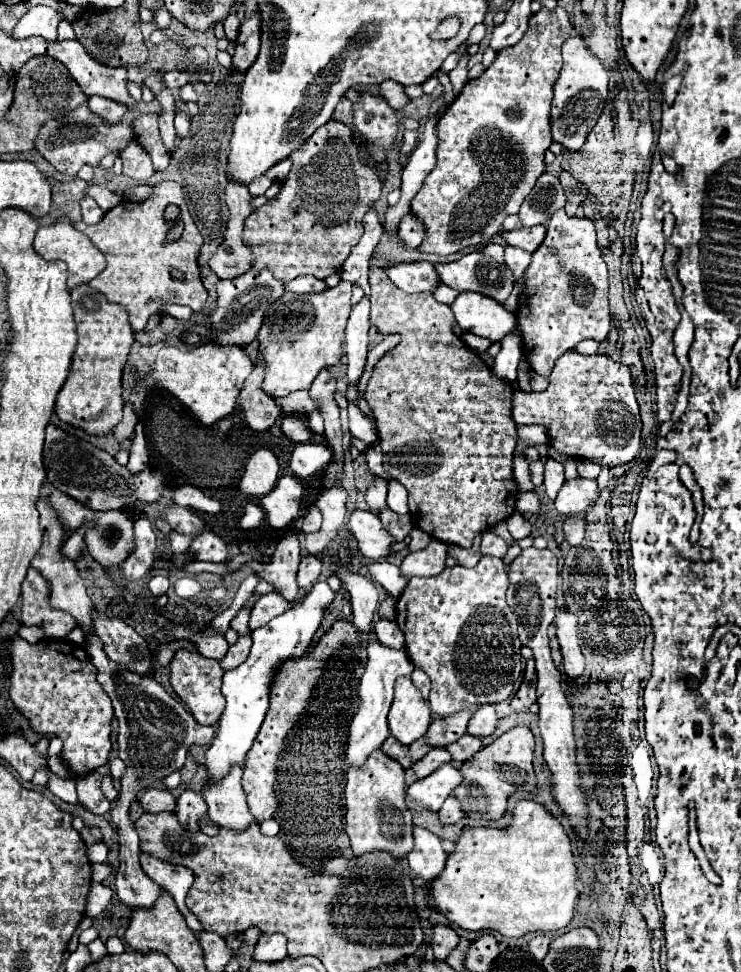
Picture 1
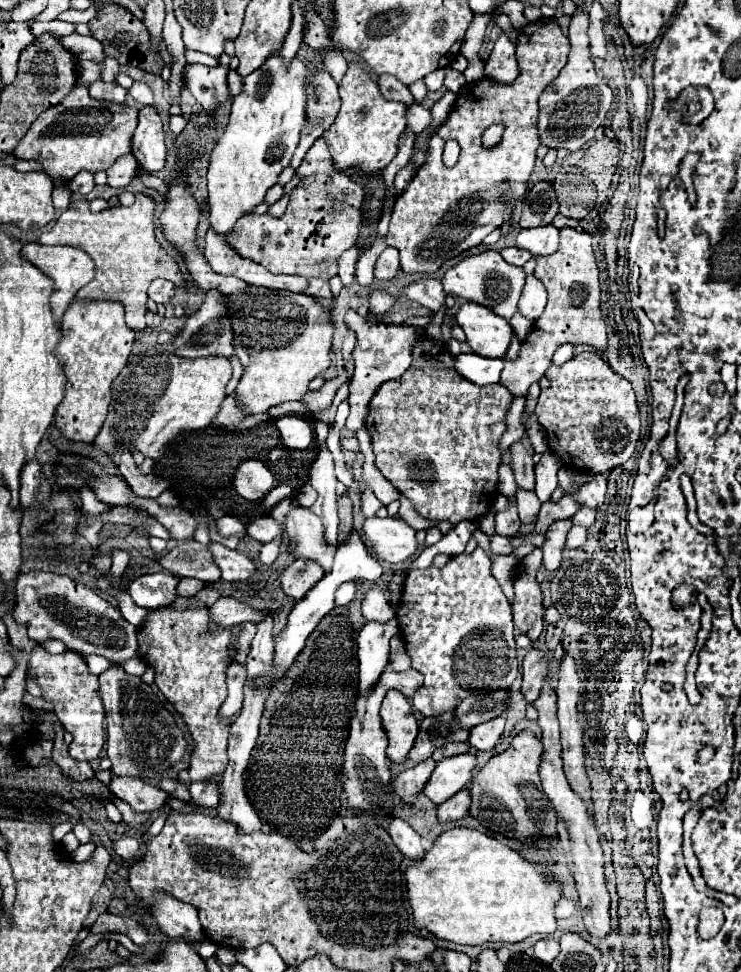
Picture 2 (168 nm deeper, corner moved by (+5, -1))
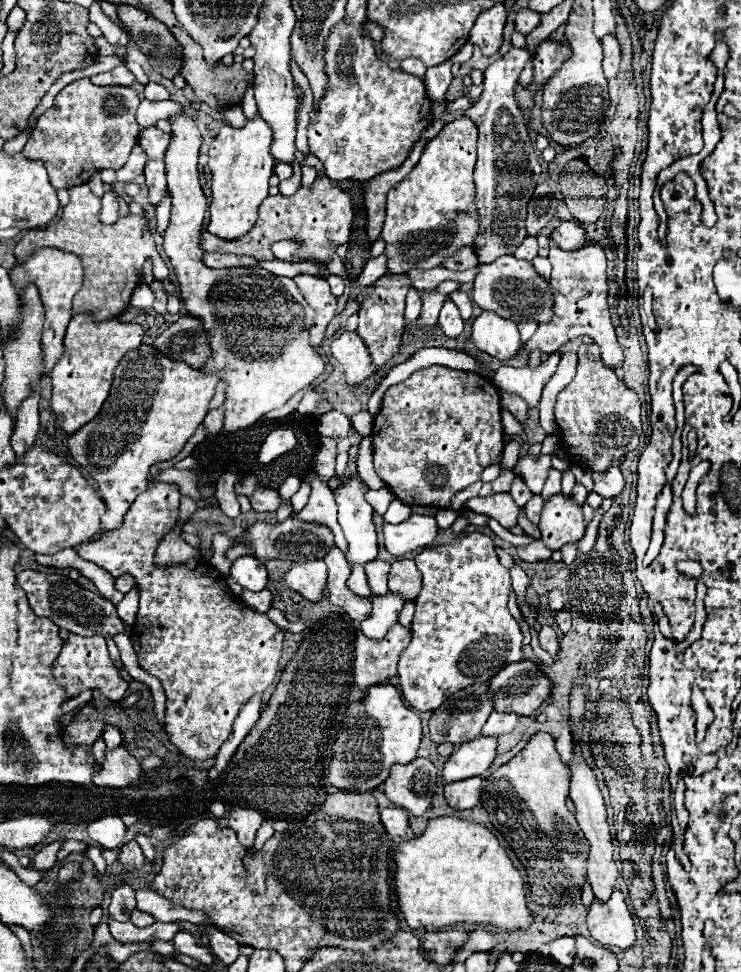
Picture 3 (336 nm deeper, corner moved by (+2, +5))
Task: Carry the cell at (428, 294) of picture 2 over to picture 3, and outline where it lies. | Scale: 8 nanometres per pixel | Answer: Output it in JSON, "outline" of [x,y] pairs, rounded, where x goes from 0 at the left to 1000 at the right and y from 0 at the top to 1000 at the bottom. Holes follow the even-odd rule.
{"outline":[[[603,308],[598,312],[592,332],[595,332],[595,336],[598,336],[598,341],[601,341],[603,347],[617,347],[628,338],[628,332],[625,332],[625,328],[619,324],[619,318],[617,318],[617,314],[609,308]]]}

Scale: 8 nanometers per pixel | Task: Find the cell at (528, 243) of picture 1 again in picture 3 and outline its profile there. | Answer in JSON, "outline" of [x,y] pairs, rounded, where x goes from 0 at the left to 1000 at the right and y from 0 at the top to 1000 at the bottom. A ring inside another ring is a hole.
{"outline":[[[757,227],[754,234],[744,240],[744,248],[760,258],[779,256],[789,250],[789,238],[773,227]]]}

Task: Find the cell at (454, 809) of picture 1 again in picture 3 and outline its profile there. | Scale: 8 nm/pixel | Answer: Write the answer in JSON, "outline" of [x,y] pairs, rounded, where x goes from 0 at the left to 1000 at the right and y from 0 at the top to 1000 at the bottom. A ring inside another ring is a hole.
{"outline":[[[633,799],[625,803],[614,803],[609,808],[601,808],[603,828],[611,834],[625,834],[625,832],[641,830],[649,820],[649,810],[652,810],[649,799]]]}

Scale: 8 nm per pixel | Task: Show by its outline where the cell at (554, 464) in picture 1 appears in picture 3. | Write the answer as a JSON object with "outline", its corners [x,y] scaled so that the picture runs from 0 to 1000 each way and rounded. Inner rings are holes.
{"outline":[[[746,466],[744,468],[725,468],[725,470],[722,468],[709,468],[695,478],[695,487],[700,487],[709,493],[711,501],[719,507],[730,507],[730,503],[738,495],[741,483],[746,480],[744,474],[746,474]]]}

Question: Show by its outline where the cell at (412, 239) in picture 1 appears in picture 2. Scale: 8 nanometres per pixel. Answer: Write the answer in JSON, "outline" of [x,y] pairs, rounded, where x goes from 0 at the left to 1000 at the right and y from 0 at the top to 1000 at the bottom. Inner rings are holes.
{"outline":[[[521,254],[505,273],[507,287],[529,287],[537,281],[537,256]]]}

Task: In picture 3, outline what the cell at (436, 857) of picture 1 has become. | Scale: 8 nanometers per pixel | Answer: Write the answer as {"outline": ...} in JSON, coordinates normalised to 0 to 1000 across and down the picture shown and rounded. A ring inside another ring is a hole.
{"outline":[[[525,830],[525,832],[514,832],[514,845],[522,853],[522,857],[533,863],[544,863],[552,855],[552,843],[549,836],[538,830]]]}

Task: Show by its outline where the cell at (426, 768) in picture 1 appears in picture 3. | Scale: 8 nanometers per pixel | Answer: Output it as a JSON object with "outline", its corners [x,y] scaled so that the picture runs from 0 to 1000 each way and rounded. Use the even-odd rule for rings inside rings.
{"outline":[[[563,779],[549,787],[530,787],[525,799],[520,801],[520,818],[536,830],[544,830],[555,838],[571,838],[584,812],[590,810],[592,791],[582,781]]]}

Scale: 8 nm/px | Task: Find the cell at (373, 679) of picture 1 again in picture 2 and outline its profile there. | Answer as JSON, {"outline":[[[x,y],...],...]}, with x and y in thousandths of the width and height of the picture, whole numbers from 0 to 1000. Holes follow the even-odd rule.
{"outline":[[[537,637],[524,641],[494,639],[483,651],[483,684],[486,684],[486,711],[497,711],[510,694],[516,694],[526,676],[526,657],[540,651]]]}

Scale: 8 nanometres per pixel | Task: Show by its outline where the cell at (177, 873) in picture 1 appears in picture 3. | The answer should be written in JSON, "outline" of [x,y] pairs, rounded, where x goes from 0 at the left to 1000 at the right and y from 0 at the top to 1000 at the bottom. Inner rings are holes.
{"outline":[[[147,838],[147,841],[136,841],[120,847],[117,855],[120,855],[120,861],[139,873],[158,873],[169,863],[171,851],[166,849],[163,841]]]}

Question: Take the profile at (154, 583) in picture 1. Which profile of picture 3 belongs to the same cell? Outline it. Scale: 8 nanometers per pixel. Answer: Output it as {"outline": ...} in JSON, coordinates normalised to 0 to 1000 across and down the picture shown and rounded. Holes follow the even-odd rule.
{"outline":[[[179,604],[169,616],[158,622],[158,631],[161,635],[171,641],[171,643],[182,643],[182,635],[185,635],[185,622],[188,622],[188,614],[185,614],[185,604]]]}

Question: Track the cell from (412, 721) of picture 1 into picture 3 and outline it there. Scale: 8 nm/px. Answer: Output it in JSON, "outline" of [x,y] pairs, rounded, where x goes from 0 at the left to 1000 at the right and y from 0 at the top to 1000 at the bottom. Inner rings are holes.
{"outline":[[[528,703],[503,705],[493,723],[474,723],[466,734],[466,746],[449,766],[449,781],[441,803],[452,810],[503,814],[511,810],[533,785],[552,785],[563,779],[568,764],[568,740],[544,723],[541,713]]]}

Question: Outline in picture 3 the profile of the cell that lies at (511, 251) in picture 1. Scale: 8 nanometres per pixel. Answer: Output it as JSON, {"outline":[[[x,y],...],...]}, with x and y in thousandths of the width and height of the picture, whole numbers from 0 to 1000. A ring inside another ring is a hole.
{"outline":[[[711,244],[692,260],[698,266],[709,266],[709,269],[717,269],[722,262],[725,262],[725,246],[722,244]]]}

